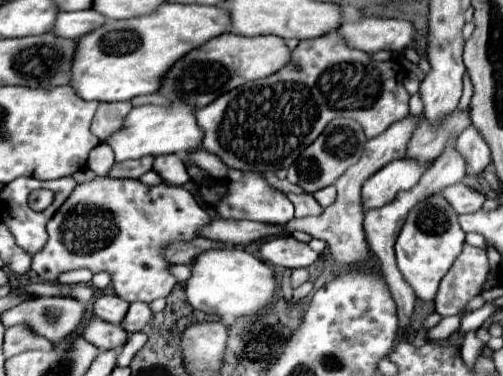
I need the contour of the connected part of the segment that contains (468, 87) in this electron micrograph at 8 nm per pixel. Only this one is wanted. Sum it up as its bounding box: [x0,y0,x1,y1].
[459,72,473,110]

